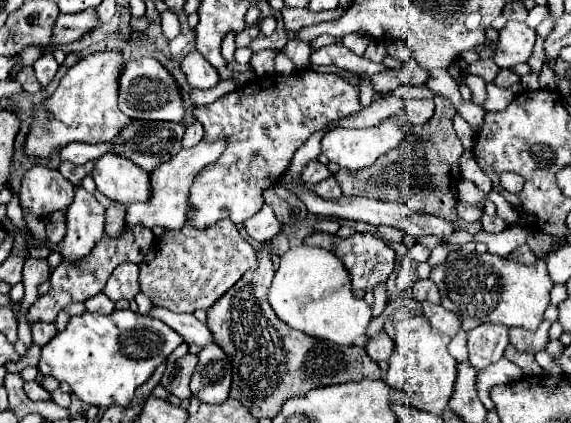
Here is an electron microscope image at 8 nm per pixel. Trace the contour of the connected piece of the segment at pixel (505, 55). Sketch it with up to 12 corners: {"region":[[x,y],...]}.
{"region":[[509,20],[493,60],[513,68],[531,58],[535,30]]}

